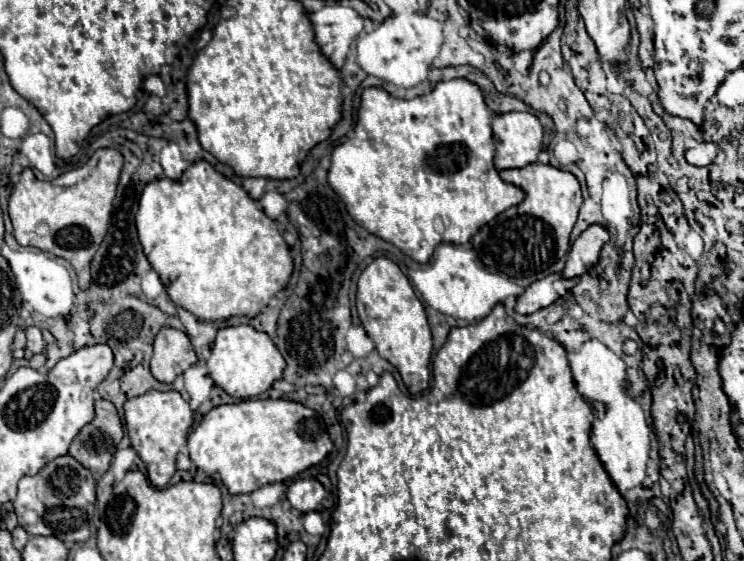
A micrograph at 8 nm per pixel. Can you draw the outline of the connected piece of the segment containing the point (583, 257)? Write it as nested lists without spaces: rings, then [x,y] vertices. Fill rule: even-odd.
[[[593,224],[589,226],[571,246],[569,250],[569,258],[567,264],[563,268],[563,278],[579,278],[583,274],[587,274],[587,270],[597,264],[599,252],[605,246],[605,242],[609,240],[609,230],[601,224]]]

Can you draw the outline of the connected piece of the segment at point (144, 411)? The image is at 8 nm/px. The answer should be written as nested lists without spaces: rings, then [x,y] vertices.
[[[149,390],[125,402],[125,424],[131,446],[147,466],[147,476],[153,486],[163,488],[177,470],[179,448],[187,442],[187,432],[195,420],[195,412],[179,392]]]

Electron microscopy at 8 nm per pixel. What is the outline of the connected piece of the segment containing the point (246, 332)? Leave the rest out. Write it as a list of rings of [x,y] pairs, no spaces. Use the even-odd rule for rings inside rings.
[[[241,324],[241,326],[221,328],[217,332],[217,338],[211,346],[211,356],[205,362],[205,366],[213,382],[227,394],[235,398],[255,398],[267,392],[273,386],[273,382],[281,378],[285,370],[285,360],[265,332],[255,330],[249,324]]]

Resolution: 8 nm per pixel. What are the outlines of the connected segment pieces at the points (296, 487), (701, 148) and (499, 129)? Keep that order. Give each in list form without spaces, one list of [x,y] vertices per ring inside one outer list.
[[[301,478],[295,480],[287,490],[289,504],[299,512],[311,512],[311,510],[329,510],[335,504],[335,498],[331,492],[323,488],[323,484],[315,478]]]
[[[699,142],[695,148],[685,152],[685,158],[693,166],[709,166],[719,152],[721,148],[715,142]]]
[[[507,112],[495,116],[493,138],[497,138],[495,168],[523,168],[537,162],[543,150],[543,124],[531,112]]]

